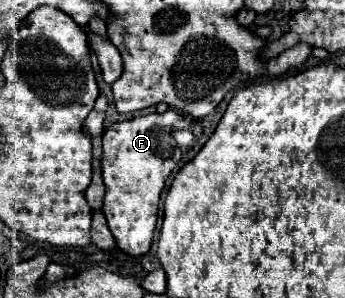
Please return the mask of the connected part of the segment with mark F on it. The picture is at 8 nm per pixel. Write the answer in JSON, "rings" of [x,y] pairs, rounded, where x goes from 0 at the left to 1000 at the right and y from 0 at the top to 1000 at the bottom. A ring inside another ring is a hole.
{"rings":[[[487,366],[470,386],[417,386],[406,406],[388,399],[330,413],[296,453],[296,594],[307,621],[296,715],[307,721],[319,782],[354,849],[406,862],[435,842],[475,614],[504,574],[510,547],[562,493],[580,453],[586,426],[504,366]]]}

